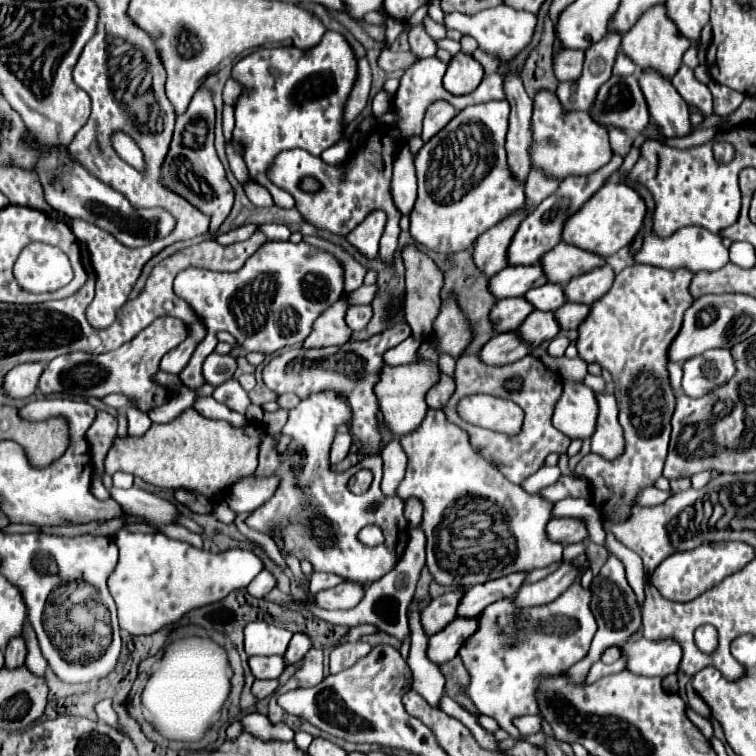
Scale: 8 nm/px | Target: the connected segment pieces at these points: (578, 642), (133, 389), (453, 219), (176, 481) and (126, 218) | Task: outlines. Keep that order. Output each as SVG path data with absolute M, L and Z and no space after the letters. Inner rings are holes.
M581 575L561 597L543 607L515 611L513 599L501 599L499 603L491 603L491 607L479 615L479 631L461 647L459 655L471 675L467 695L481 715L493 717L513 739L519 739L513 719L521 715L537 715L535 679L539 675L565 673L587 655L597 631L589 601L591 591L581 587Z
M159 317L149 327L145 327L135 339L121 345L115 351L93 355L83 351L73 351L69 355L55 357L45 367L41 379L39 379L39 391L43 395L49 393L71 393L71 395L83 395L83 397L99 397L111 393L123 393L135 399L135 407L141 411L149 411L157 405L163 405L169 401L169 391L165 387L159 387L153 383L153 373L159 371L161 357L175 349L181 341L187 337L187 325L177 317Z
M507 101L479 103L457 113L443 131L421 147L415 157L419 197L411 211L411 235L419 245L441 253L463 251L473 247L483 231L523 207L523 185L511 179L507 167L507 125Z
M193 407L185 409L179 417L175 417L171 423L157 425L153 423L147 433L141 437L115 437L115 440L105 458L105 473L113 475L117 471L131 473L135 477L141 477L145 483L151 483L155 487L163 489L187 489L205 495L207 499L223 495L231 485L241 481L247 475L253 475L257 469L257 457L259 457L259 441L265 437L265 423L247 423L247 427L233 427L227 421L215 421L215 419L203 419Z
M25 131L21 137L23 147L35 149L39 153L39 159L33 167L33 171L39 177L39 183L43 187L45 201L59 213L65 213L69 219L83 219L91 225L97 225L105 229L107 233L115 233L117 241L121 241L127 247L143 247L149 245L153 239L163 239L173 233L175 229L175 217L161 209L141 209L141 213L123 197L119 191L109 187L107 183L99 181L93 173L89 173L77 159L73 159L65 147L49 147L43 145L31 131Z

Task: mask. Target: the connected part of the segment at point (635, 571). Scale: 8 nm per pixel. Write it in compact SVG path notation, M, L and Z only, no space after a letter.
M607 533L607 547L609 547L611 551L615 551L615 555L617 555L617 557L621 559L621 563L625 565L627 581L631 583L631 589L633 589L633 591L635 591L635 595L637 595L639 607L643 607L647 575L645 575L645 569L643 569L641 559L639 559L635 553L631 553L627 547L621 547L621 543L619 543L611 533Z

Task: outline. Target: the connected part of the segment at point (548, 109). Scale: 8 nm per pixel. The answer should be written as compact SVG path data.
M543 91L543 95L535 99L533 135L535 135L535 147L531 147L533 167L543 167L547 175L555 175L557 179L563 179L567 175L595 173L597 169L607 165L613 157L607 129L595 125L595 121L591 121L591 117L585 111L577 113L563 111L555 93Z

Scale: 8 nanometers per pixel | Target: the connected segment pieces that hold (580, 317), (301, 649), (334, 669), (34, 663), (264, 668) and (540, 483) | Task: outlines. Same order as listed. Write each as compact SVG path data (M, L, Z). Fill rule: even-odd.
M565 303L555 311L559 325L563 329L577 329L589 315L589 305L585 303Z
M295 633L291 643L289 643L289 649L285 651L287 663L301 661L309 649L311 649L311 639L307 635L303 635L303 633Z
M355 641L355 643L345 643L337 649L333 649L331 653L331 673L339 673L345 671L349 667L353 667L361 657L365 657L371 651L369 643L363 641Z
M25 623L25 629L23 629L23 635L27 635L27 659L25 659L25 665L35 673L35 675L45 675L47 671L47 661L45 657L41 655L41 649L39 649L39 643L37 643L37 637L35 637L35 631L29 627L29 623Z
M251 657L249 667L255 679L279 679L287 665L283 657Z
M551 453L547 458L555 459L547 460L543 469L539 469L535 475L531 475L531 479L527 479L527 481L523 483L523 487L525 487L527 491L537 493L537 491L541 491L543 487L549 487L549 485L557 483L557 479L561 476L561 471L557 462L559 455Z

